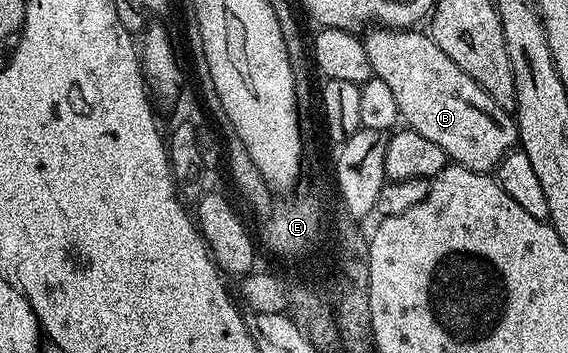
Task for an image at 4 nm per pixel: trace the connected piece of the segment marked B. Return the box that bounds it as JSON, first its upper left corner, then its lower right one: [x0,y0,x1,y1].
[362,28,520,174]

